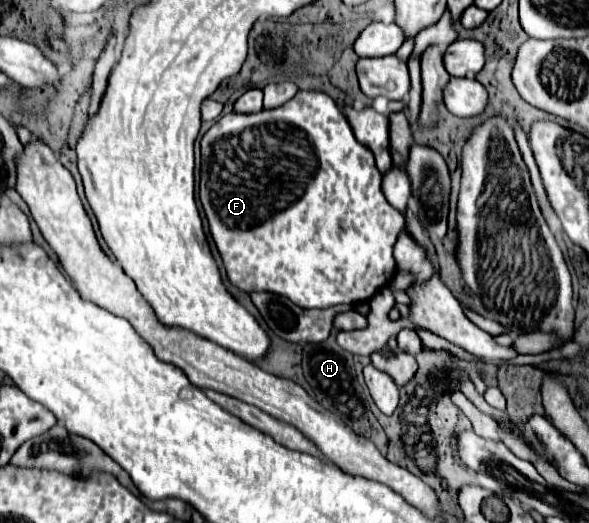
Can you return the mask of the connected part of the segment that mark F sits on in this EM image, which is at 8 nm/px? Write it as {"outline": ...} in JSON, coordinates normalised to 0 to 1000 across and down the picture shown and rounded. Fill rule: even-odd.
{"outline":[[[509,172],[496,191],[489,191],[482,203],[462,207],[462,210],[441,210],[431,218],[404,218],[390,214],[377,222],[340,268],[340,386],[353,417],[357,447],[363,455],[363,467],[374,482],[377,505],[384,512],[387,535],[411,558],[458,558],[472,566],[492,570],[509,589],[560,589],[570,581],[608,581],[628,574],[645,551],[659,547],[672,520],[672,497],[666,489],[669,467],[676,459],[676,447],[686,440],[686,409],[676,405],[659,390],[659,382],[649,371],[649,333],[642,329],[635,314],[632,291],[611,275],[591,229],[577,214],[577,207],[567,199],[567,191],[550,176],[530,176],[530,172]]]}

